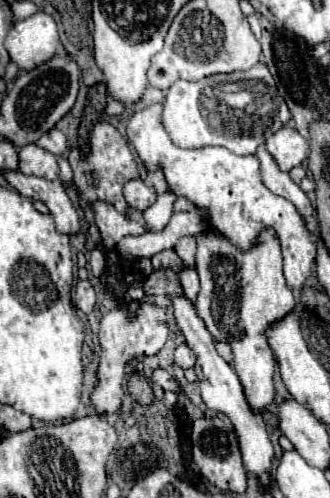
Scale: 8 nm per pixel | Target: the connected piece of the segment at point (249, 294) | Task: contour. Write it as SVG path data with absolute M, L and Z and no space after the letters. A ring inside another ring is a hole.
M264 227L256 243L240 251L216 229L198 237L196 271L200 275L200 293L194 301L198 317L216 341L230 343L234 353L234 371L242 381L250 407L258 413L274 399L272 375L276 371L274 355L266 343L264 329L282 319L294 307L294 293L282 275L282 253L276 231Z

